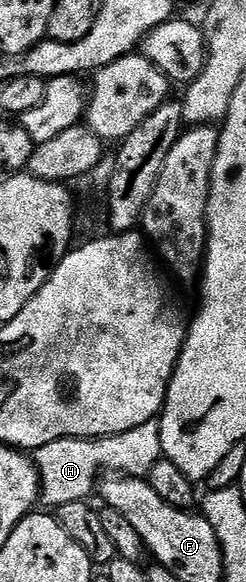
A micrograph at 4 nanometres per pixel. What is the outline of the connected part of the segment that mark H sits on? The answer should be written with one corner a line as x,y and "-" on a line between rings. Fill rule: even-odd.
159,420
147,421
142,423
142,427
134,427
130,431
109,437
63,437
34,450
36,473
40,476
40,501
48,504
48,507
88,501
103,473
144,479
147,478
150,467
154,467
154,463
160,460
162,435

